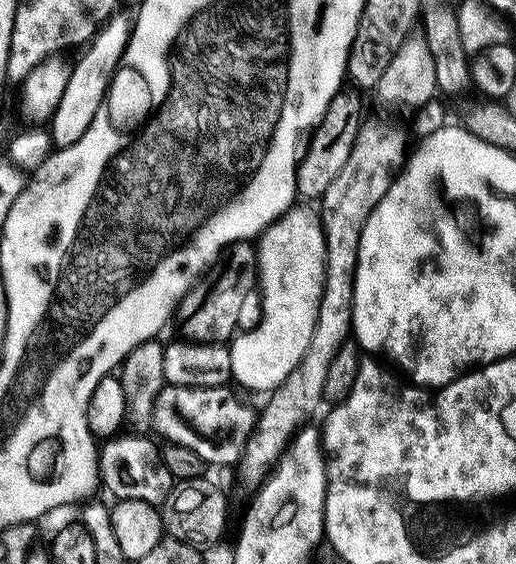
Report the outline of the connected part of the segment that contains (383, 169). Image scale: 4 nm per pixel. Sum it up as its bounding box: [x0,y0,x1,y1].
[239,121,407,489]

